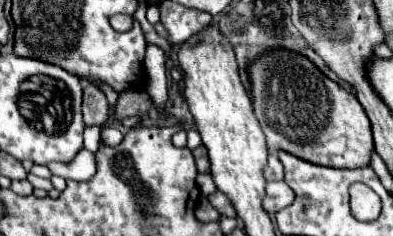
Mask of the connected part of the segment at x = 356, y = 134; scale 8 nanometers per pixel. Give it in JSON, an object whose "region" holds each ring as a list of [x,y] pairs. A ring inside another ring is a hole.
{"region":[[[273,54],[267,62],[251,66],[253,110],[267,136],[269,154],[287,150],[297,158],[331,168],[363,168],[371,164],[371,122],[355,98],[333,80],[325,78],[307,58]]]}

